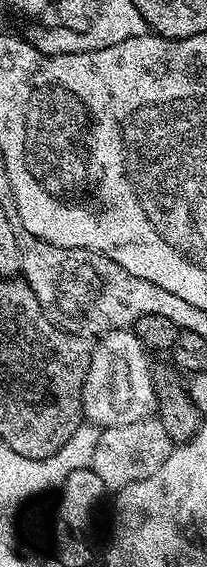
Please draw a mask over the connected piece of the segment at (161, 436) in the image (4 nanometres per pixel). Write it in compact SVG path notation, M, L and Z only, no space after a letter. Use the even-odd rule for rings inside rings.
M156 417L134 421L130 425L118 425L117 428L106 427L99 434L92 443L90 466L94 473L98 473L98 477L102 477L104 486L108 489L119 489L137 483L154 473L162 461L170 457L174 446Z

